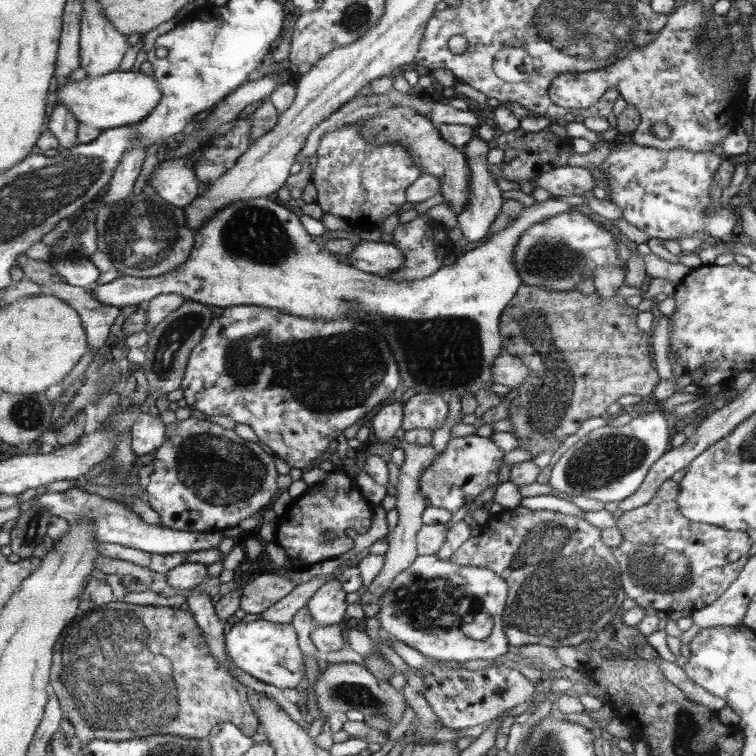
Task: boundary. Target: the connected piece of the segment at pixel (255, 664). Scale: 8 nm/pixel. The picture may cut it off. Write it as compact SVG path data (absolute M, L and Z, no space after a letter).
M259 619L251 622L236 623L225 634L225 646L230 659L236 666L264 684L276 688L295 688L303 685L304 656L298 648L296 630L291 623L282 624Z

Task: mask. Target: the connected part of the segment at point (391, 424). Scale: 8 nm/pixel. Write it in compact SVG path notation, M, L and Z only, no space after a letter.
M394 400L392 404L380 408L378 413L371 419L374 436L379 445L388 441L395 441L395 433L400 430L404 417L404 401Z

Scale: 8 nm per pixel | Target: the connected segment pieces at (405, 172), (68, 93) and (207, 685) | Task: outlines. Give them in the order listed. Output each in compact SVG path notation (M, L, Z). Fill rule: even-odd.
M361 119L352 124L346 124L334 132L326 132L320 138L318 150L316 150L318 161L311 174L311 184L317 189L316 203L324 213L345 218L351 229L367 233L382 224L382 220L386 218L386 212L388 216L392 216L404 202L409 201L406 198L406 190L422 176L422 166L414 162L408 148L400 144L392 146L392 142L376 144L374 140L366 138L366 134L362 132L362 125L364 122Z
M116 70L96 77L86 76L78 81L66 81L48 94L48 102L52 94L54 109L64 106L68 112L72 112L79 124L100 128L101 131L140 123L154 112L162 100L162 88L154 80L154 76L130 70Z
M114 600L86 611L79 610L77 616L66 625L64 632L58 637L57 644L54 645L51 689L55 691L60 701L64 718L70 720L75 735L82 743L94 739L116 742L157 734L176 734L176 736L184 736L184 738L207 738L210 730L222 722L235 724L246 736L252 736L260 730L258 716L250 706L249 688L232 676L230 671L212 654L210 646L201 634L201 628L197 625L194 614L181 610L179 607L145 606Z

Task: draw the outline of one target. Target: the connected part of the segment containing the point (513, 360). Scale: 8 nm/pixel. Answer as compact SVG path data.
M504 347L494 359L493 382L507 386L510 390L518 389L528 377L528 368L521 358L510 354Z

